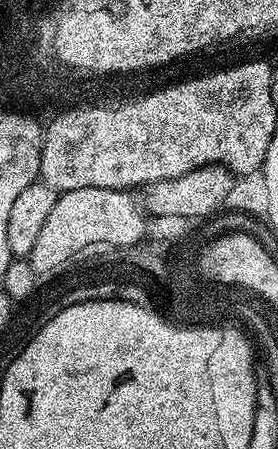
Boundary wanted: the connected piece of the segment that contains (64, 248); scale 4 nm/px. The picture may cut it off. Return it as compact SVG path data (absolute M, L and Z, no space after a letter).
M112 188L61 191L56 204L52 204L52 212L48 212L48 220L44 220L44 228L40 228L40 236L36 236L36 244L32 244L32 252L28 255L30 266L50 270L50 266L58 266L58 262L70 258L78 246L102 242L102 238L114 238L114 242L134 242L134 238L142 234L142 218L138 218L134 202L126 198L129 192Z

